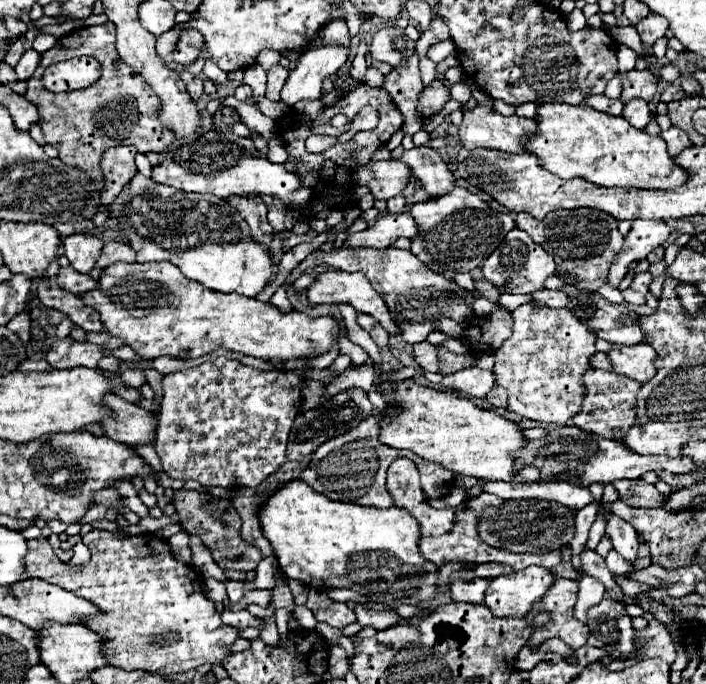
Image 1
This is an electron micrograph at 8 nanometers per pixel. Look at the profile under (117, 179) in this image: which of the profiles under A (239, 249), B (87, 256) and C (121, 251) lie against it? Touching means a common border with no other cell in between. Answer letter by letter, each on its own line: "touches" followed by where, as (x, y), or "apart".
A: touches (115, 198)
B: apart
C: apart

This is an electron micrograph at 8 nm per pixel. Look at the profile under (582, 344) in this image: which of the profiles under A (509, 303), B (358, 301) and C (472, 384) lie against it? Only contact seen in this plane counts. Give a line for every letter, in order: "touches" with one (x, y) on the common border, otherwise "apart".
A: touches (524, 304)
B: apart
C: touches (494, 377)

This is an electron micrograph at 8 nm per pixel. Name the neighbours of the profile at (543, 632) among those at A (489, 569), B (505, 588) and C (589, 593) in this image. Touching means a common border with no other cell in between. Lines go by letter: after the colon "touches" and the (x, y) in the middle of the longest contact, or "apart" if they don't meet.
A: apart
B: touches (541, 598)
C: touches (575, 604)

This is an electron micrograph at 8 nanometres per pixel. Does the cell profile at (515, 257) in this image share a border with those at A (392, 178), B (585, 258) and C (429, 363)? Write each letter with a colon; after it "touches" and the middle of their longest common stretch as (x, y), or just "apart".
A: apart
B: touches (546, 252)
C: apart

